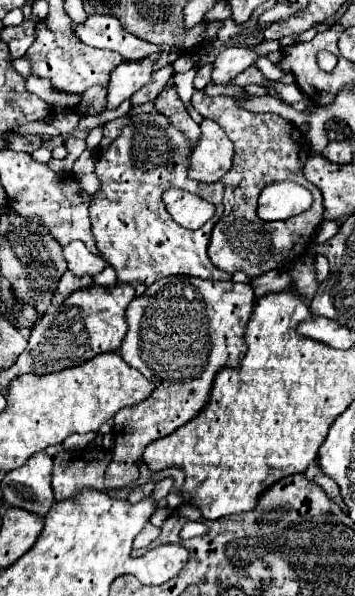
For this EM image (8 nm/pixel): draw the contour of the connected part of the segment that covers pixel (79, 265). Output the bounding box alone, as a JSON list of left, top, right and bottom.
[63,240,107,276]

